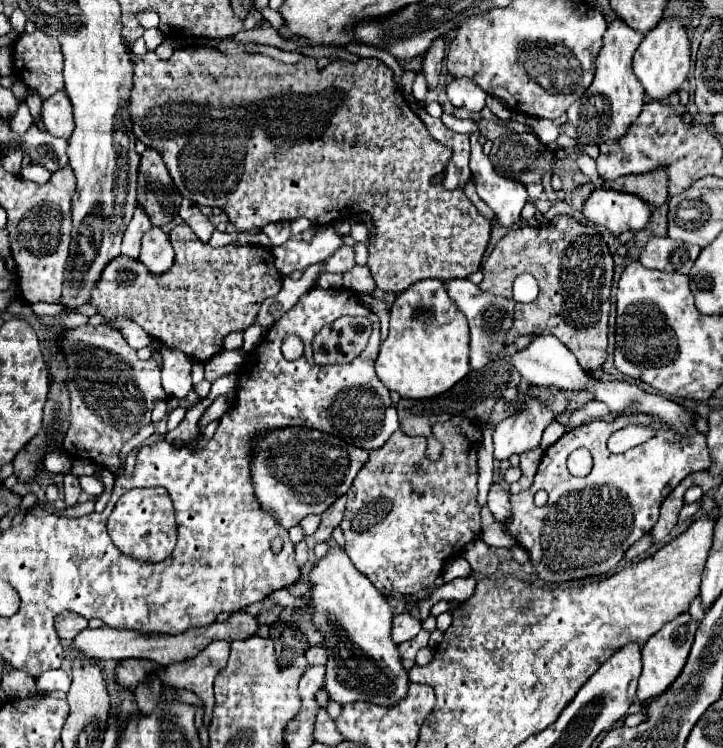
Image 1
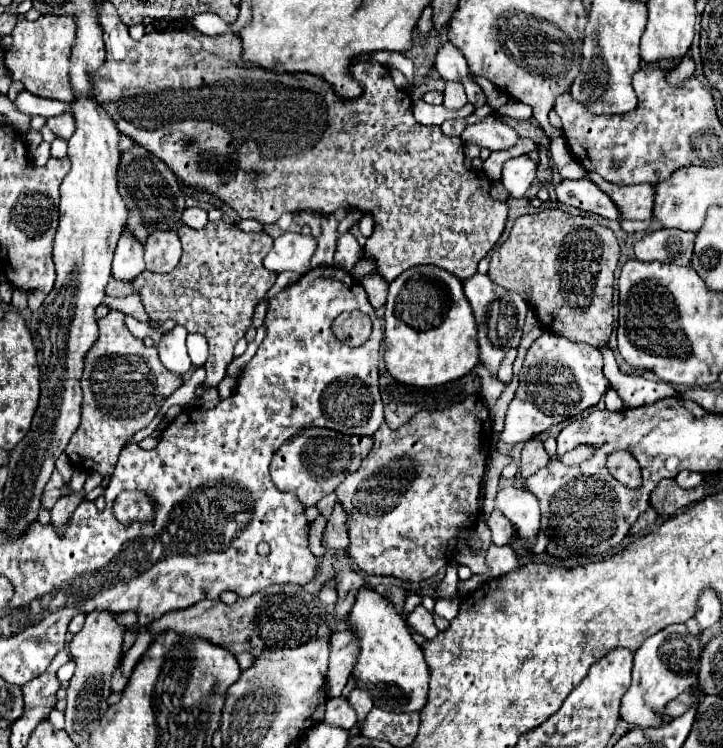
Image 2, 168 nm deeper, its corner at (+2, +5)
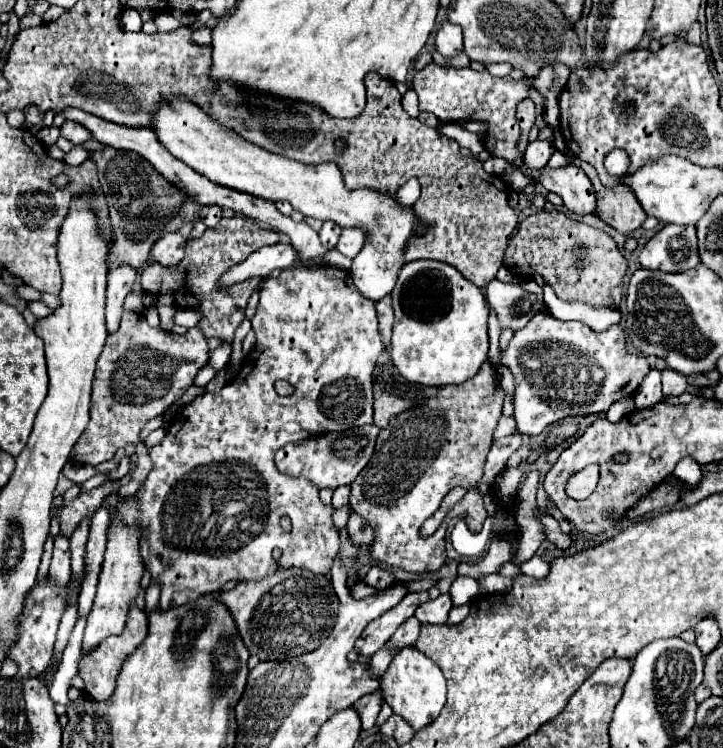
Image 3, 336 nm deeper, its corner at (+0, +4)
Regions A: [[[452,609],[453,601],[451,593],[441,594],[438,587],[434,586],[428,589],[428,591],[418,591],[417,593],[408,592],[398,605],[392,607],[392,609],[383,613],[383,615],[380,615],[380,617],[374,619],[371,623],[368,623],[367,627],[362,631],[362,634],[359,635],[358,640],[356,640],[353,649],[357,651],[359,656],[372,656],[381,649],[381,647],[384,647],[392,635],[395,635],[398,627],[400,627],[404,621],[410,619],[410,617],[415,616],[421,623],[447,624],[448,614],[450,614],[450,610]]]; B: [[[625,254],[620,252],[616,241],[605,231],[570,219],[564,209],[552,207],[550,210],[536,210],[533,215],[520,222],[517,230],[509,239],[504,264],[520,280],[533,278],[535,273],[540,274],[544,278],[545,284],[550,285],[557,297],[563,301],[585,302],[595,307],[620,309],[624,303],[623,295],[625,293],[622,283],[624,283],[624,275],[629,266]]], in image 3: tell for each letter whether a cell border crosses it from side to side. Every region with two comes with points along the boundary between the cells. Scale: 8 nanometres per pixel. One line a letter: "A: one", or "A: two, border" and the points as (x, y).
A: two, border (440, 593), (435, 598), (424, 601), (414, 611), (415, 615)
B: one

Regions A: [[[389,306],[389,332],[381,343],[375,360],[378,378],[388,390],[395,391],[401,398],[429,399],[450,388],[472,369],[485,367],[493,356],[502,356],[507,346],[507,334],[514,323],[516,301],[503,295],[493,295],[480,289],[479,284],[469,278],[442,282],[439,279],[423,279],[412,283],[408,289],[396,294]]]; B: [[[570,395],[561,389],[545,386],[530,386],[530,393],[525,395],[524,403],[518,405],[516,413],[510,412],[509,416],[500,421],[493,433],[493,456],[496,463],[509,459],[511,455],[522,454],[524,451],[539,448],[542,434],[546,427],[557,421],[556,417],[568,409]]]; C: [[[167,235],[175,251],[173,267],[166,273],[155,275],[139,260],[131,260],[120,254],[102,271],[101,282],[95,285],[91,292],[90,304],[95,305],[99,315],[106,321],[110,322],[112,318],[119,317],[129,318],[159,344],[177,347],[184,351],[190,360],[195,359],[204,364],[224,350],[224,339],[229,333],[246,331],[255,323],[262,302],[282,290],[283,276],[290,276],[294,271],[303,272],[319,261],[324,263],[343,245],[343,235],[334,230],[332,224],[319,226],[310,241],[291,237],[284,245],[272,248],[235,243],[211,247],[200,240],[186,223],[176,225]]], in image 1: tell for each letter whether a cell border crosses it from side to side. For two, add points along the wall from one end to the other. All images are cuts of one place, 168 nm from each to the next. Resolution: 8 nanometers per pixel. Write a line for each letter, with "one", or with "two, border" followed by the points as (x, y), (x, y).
A: two, border (445, 282), (444, 286), (450, 298), (467, 320), (469, 330), (468, 363), (471, 369)
B: one
C: two, border (272, 248), (271, 255), (274, 267), (283, 275)

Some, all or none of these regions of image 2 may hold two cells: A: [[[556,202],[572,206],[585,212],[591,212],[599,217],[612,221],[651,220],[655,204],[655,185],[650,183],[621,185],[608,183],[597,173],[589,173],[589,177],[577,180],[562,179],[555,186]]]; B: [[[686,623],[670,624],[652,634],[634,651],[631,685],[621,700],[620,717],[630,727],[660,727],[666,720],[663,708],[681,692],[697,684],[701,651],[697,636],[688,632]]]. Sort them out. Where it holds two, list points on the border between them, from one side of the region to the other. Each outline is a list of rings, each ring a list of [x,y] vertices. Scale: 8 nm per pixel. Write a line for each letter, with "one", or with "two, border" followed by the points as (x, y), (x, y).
A: two, border (588, 179), (591, 179), (619, 209), (619, 220)
B: one

